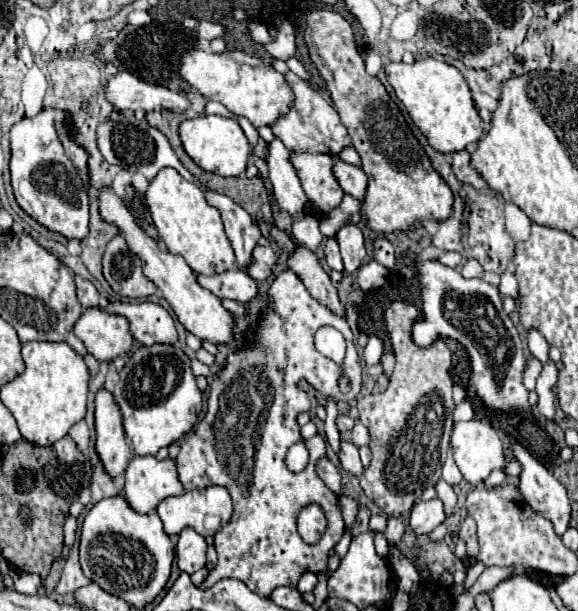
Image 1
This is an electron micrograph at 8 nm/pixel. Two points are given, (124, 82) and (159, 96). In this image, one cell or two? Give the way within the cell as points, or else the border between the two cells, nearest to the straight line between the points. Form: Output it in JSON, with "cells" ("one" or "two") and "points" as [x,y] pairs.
{"cells":"one","points":[[142,87]]}

